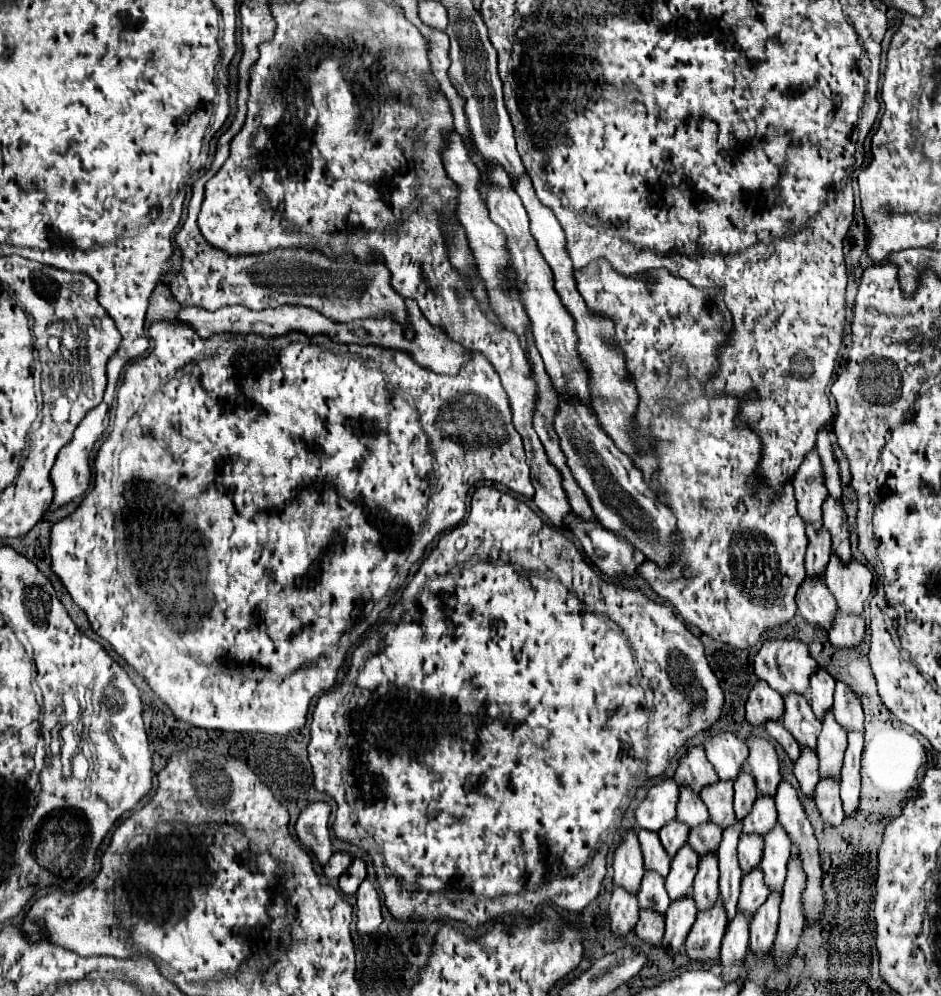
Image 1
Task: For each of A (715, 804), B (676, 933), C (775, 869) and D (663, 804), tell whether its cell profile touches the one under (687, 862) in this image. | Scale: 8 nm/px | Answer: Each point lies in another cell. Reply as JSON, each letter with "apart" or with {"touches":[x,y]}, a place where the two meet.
{"A":"apart","B":{"touches":[681,898]},"C":"apart","D":"apart"}

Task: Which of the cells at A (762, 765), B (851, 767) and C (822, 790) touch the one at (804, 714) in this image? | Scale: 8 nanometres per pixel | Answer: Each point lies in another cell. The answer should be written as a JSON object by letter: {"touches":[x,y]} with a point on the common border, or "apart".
{"A":"apart","B":"apart","C":"apart"}

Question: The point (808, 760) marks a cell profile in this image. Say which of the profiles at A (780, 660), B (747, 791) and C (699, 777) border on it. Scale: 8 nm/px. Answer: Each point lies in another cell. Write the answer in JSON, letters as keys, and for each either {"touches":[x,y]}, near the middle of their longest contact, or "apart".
{"A":"apart","B":"apart","C":"apart"}

